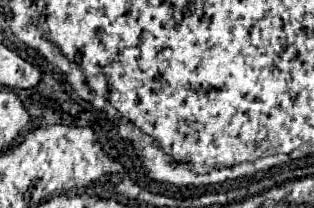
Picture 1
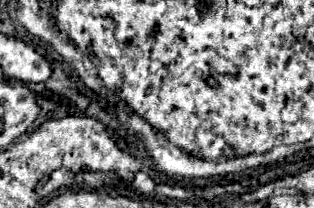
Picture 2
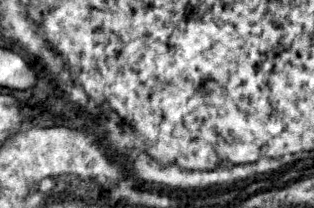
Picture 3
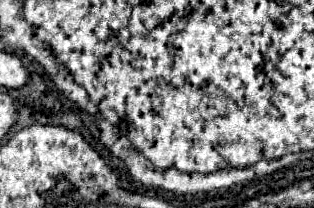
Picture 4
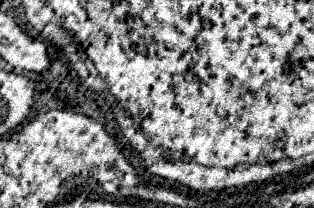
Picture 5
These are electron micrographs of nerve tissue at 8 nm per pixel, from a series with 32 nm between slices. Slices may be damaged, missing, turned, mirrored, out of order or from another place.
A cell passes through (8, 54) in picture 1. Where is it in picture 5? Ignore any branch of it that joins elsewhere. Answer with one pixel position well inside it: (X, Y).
(9, 41)

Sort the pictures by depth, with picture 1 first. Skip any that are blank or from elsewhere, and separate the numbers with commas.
1, 2, 3, 4, 5

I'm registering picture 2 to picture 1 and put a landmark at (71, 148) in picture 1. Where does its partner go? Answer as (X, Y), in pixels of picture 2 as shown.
(83, 139)

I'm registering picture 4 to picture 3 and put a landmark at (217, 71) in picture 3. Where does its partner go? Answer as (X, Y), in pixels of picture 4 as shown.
(216, 74)

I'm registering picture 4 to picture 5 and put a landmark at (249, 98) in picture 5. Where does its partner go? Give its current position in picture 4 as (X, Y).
(225, 102)

